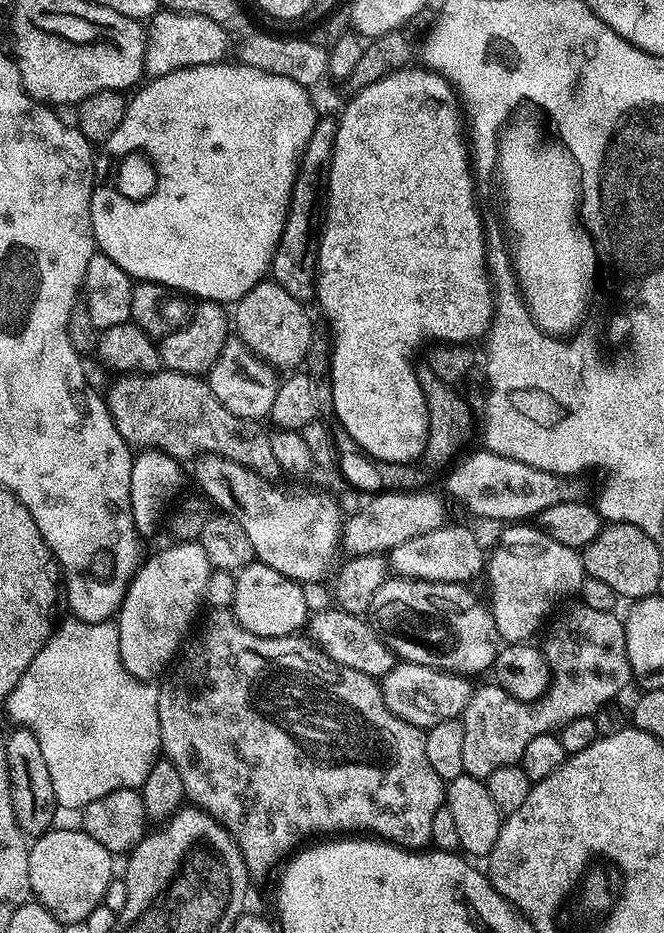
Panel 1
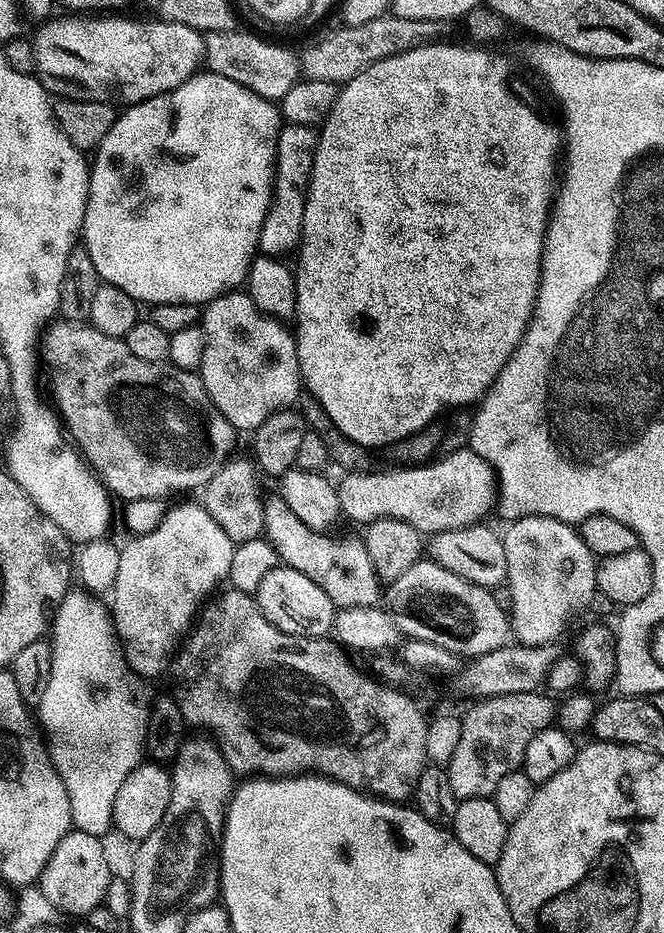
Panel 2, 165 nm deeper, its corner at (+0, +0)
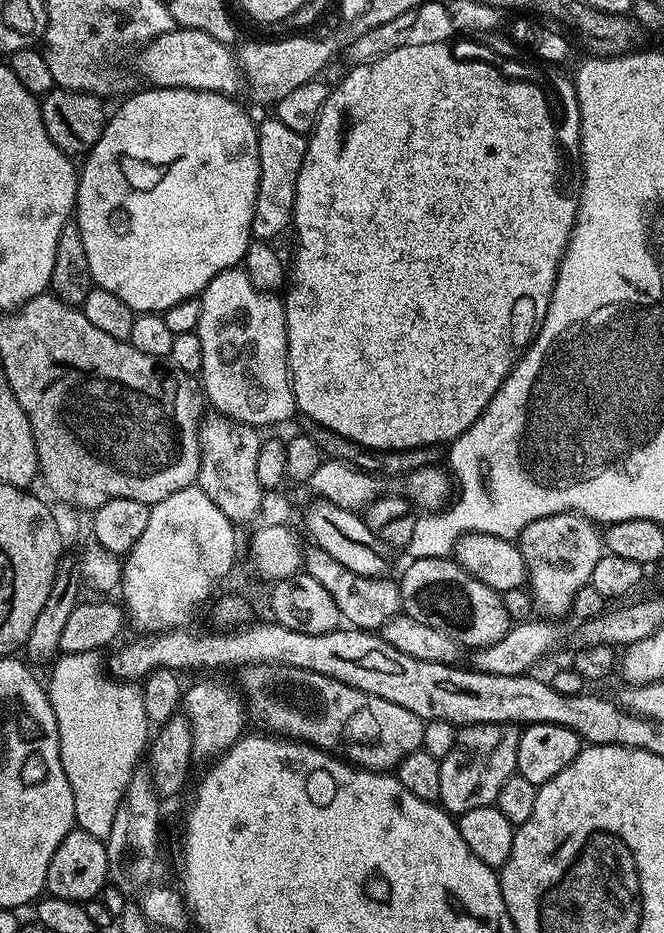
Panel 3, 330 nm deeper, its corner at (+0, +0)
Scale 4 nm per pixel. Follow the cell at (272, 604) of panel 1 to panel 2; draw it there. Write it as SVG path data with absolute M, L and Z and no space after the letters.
M277 566L266 574L266 578L262 578L254 599L265 618L275 628L291 636L327 637L338 611L336 605L330 602L330 597L323 592L322 586L314 586L306 574L298 574L293 568L283 566Z

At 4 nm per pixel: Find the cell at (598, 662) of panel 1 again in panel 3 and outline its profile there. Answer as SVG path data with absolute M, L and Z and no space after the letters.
M466 724L457 731L450 754L446 754L446 758L440 761L442 790L439 803L445 812L459 818L463 812L491 808L495 805L498 790L502 790L502 782L506 782L506 778L510 778L516 772L520 733L521 729L515 724Z

